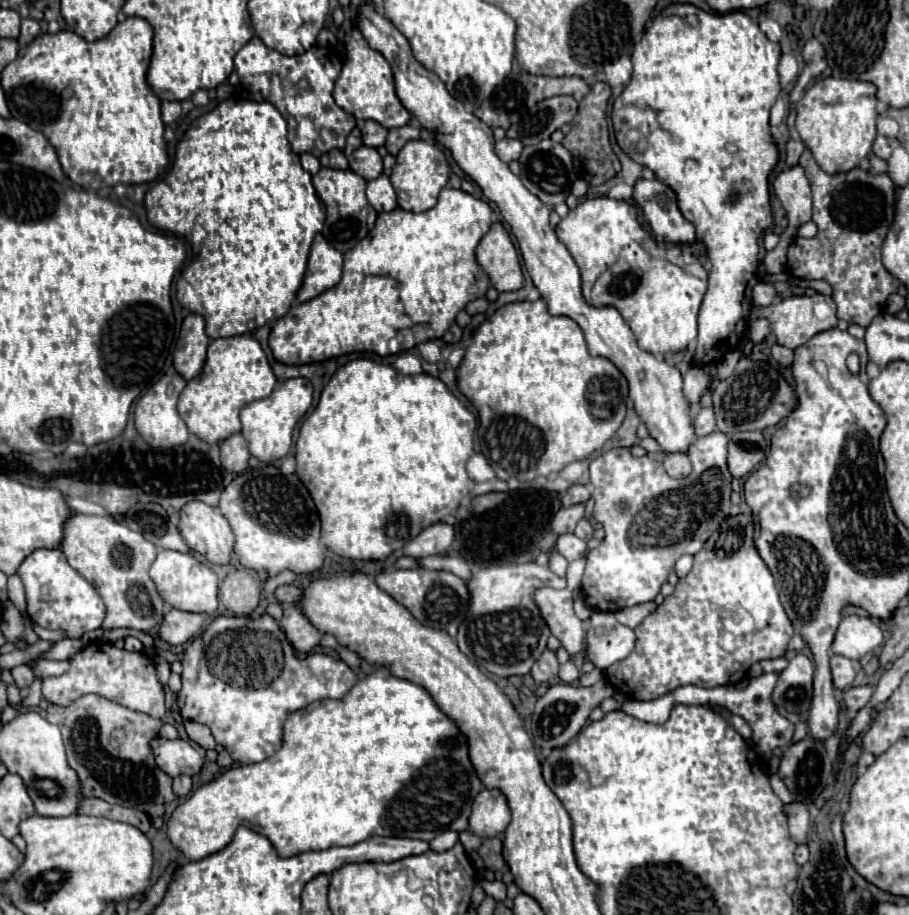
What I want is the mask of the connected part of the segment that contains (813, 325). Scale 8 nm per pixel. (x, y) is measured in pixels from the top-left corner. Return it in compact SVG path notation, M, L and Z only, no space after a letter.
M816 293L812 297L792 295L788 299L772 303L770 307L756 309L754 313L756 313L756 317L766 317L770 321L770 331L776 335L778 343L788 349L796 349L802 343L806 343L808 339L812 339L816 333L836 327L836 321L838 321L836 319L836 305L834 305L832 297L820 295L820 293Z

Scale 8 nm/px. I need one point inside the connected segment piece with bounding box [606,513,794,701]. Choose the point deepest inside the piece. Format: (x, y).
(725, 615)

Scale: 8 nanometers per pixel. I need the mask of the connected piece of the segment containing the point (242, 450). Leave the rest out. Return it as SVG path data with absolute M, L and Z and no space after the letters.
M234 433L228 439L220 441L220 459L222 459L222 467L230 473L246 471L250 451L248 451L248 445L240 433Z

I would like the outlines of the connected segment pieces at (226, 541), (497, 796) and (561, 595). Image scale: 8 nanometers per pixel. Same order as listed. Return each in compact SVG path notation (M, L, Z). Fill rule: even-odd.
M188 501L180 509L180 535L192 551L208 563L228 563L234 551L234 533L218 507Z
M482 789L474 799L470 831L478 837L492 839L504 833L510 823L510 807L498 789Z
M542 587L536 591L534 599L552 635L558 637L560 645L568 651L568 655L574 657L586 651L586 631L584 623L576 617L572 609L572 591Z

